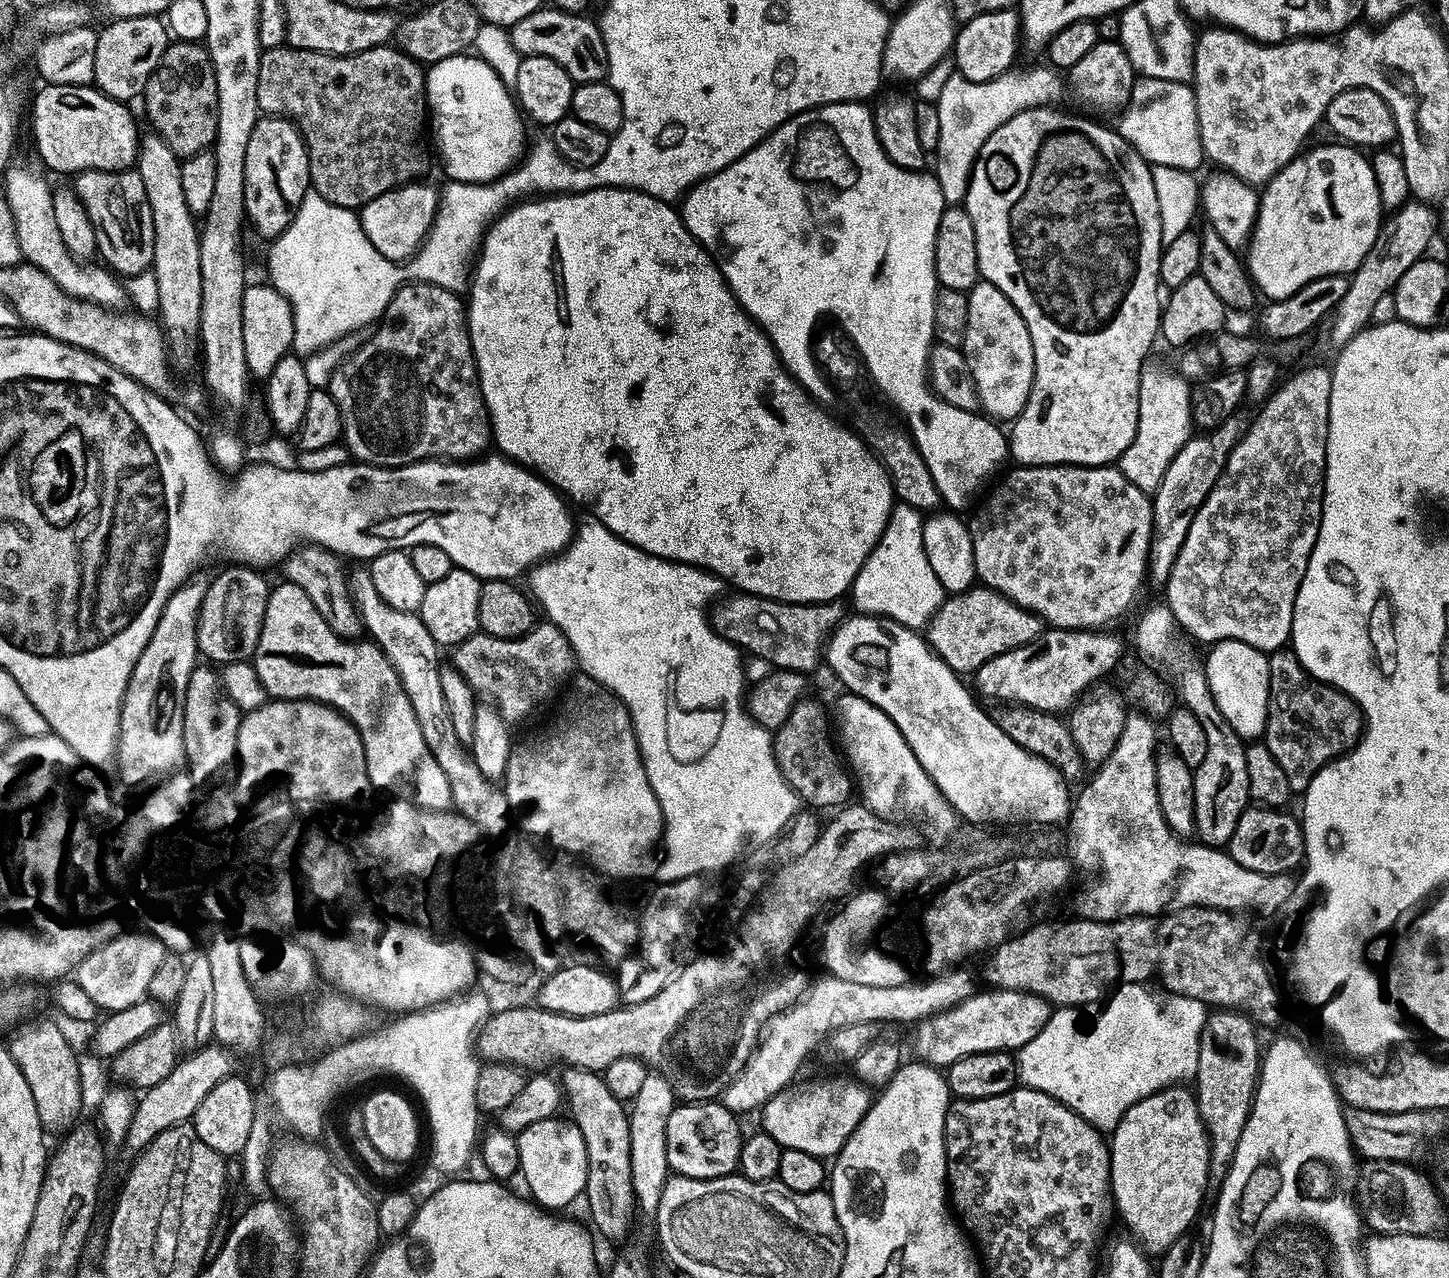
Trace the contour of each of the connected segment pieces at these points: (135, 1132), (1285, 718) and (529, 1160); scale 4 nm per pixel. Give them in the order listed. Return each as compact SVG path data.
M207 1046L199 1051L193 1051L187 1058L181 1059L177 1064L174 1074L166 1078L166 1082L158 1082L158 1086L147 1089L142 1099L137 1103L134 1122L130 1126L130 1134L126 1141L127 1147L132 1147L136 1154L144 1151L153 1142L158 1134L162 1134L171 1128L177 1128L180 1124L195 1121L198 1114L198 1106L206 1102L210 1090L218 1086L222 1081L233 1075L233 1053L223 1046Z
M1295 652L1275 653L1270 663L1272 700L1268 703L1266 752L1286 772L1293 793L1303 794L1313 776L1331 764L1361 735L1362 717L1359 708L1348 697L1341 696L1326 684L1316 683L1296 660Z
M553 1118L531 1124L526 1131L519 1133L518 1154L519 1175L524 1176L532 1191L531 1199L539 1207L545 1210L568 1208L585 1195L588 1178L587 1144L582 1130L571 1119Z

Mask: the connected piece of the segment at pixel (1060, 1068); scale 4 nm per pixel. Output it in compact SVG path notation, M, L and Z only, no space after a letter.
M1125 984L1111 993L1110 999L1103 1005L1104 1009L1100 1012L1100 1017L1093 1022L1089 1028L1083 1028L1080 1025L1080 1012L1074 1008L1060 1008L1053 1011L1052 1017L1048 1025L1042 1030L1042 1034L1038 1034L1038 1038L1034 1038L1034 1042L1030 1042L1025 1048L1021 1048L1018 1052L1018 1080L1025 1088L1035 1088L1037 1092L1045 1092L1048 1096L1053 1096L1055 1100L1060 1101L1066 1107L1071 1108L1073 1112L1082 1120L1088 1121L1091 1127L1095 1128L1101 1134L1111 1134L1120 1127L1122 1118L1134 1106L1138 1106L1138 1102L1142 1102L1146 1098L1150 1098L1154 1094L1179 1085L1181 1082L1188 1080L1197 1075L1200 1071L1200 1039L1206 1034L1208 1026L1209 1009L1204 1009L1205 1001L1200 998L1193 998L1183 994L1167 994L1168 996L1159 996L1156 992L1151 992L1151 987L1143 984Z

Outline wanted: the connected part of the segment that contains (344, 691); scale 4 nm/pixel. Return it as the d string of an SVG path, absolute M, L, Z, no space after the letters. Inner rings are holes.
M280 582L280 585L276 584L271 589L261 638L254 655L254 665L262 686L272 700L307 700L331 706L359 729L362 733L364 767L368 770L368 782L373 789L381 788L382 791L389 792L392 798L399 798L417 809L425 808L428 812L451 809L452 787L445 765L436 761L437 753L426 742L422 726L418 722L418 714L414 714L414 706L404 692L396 668L387 660L383 661L382 672L376 676L373 645L362 643L343 640L330 630L306 590L300 589L298 585Z

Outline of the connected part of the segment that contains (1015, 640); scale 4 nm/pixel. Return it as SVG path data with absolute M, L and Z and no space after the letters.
M973 587L957 600L960 600L957 604L945 603L926 632L932 651L957 674L976 674L992 659L1033 643L1046 631L1045 621L1036 613L1007 600L1001 592L994 592L991 588Z

